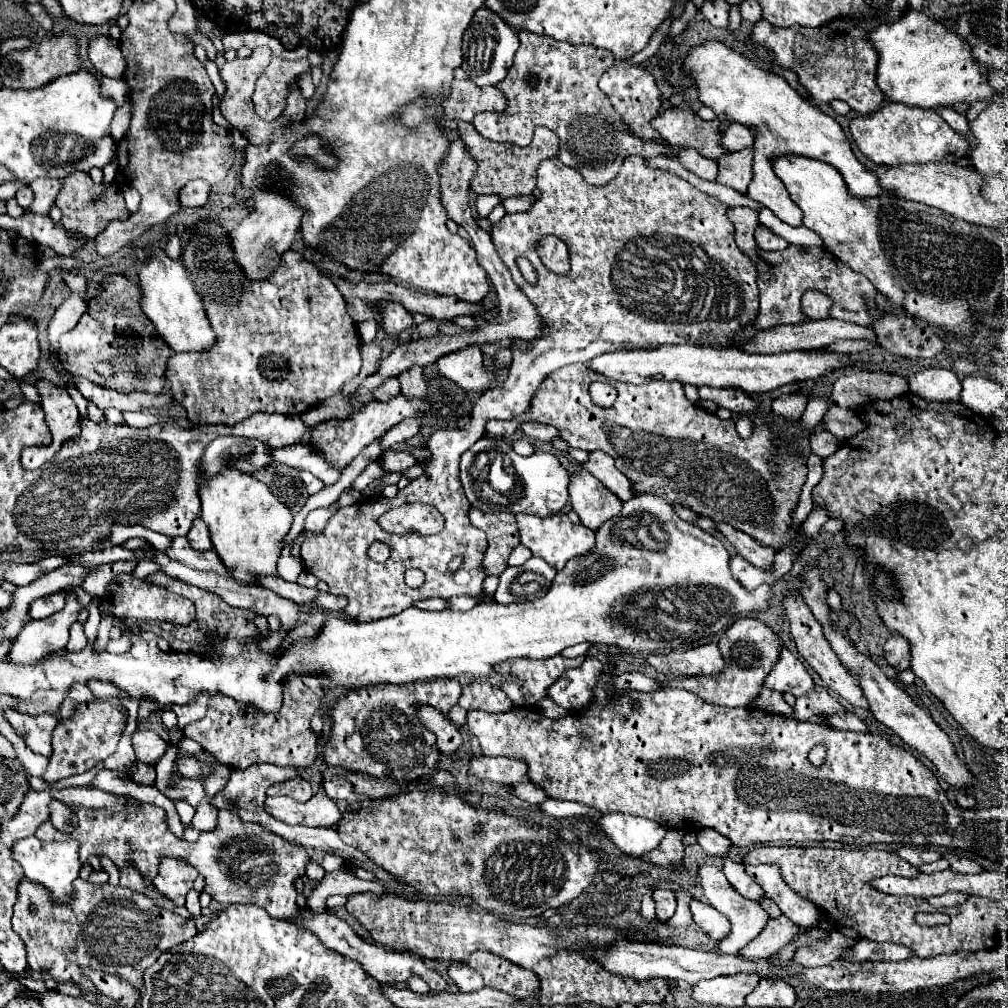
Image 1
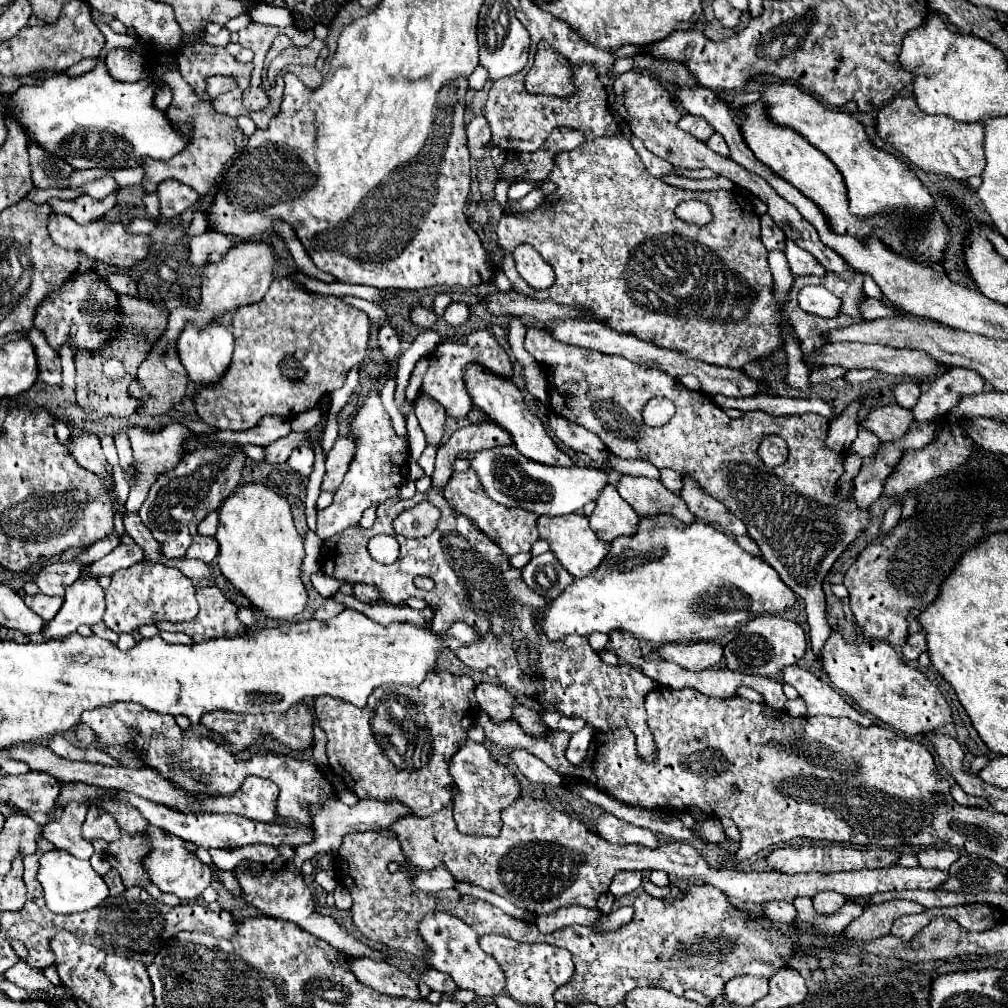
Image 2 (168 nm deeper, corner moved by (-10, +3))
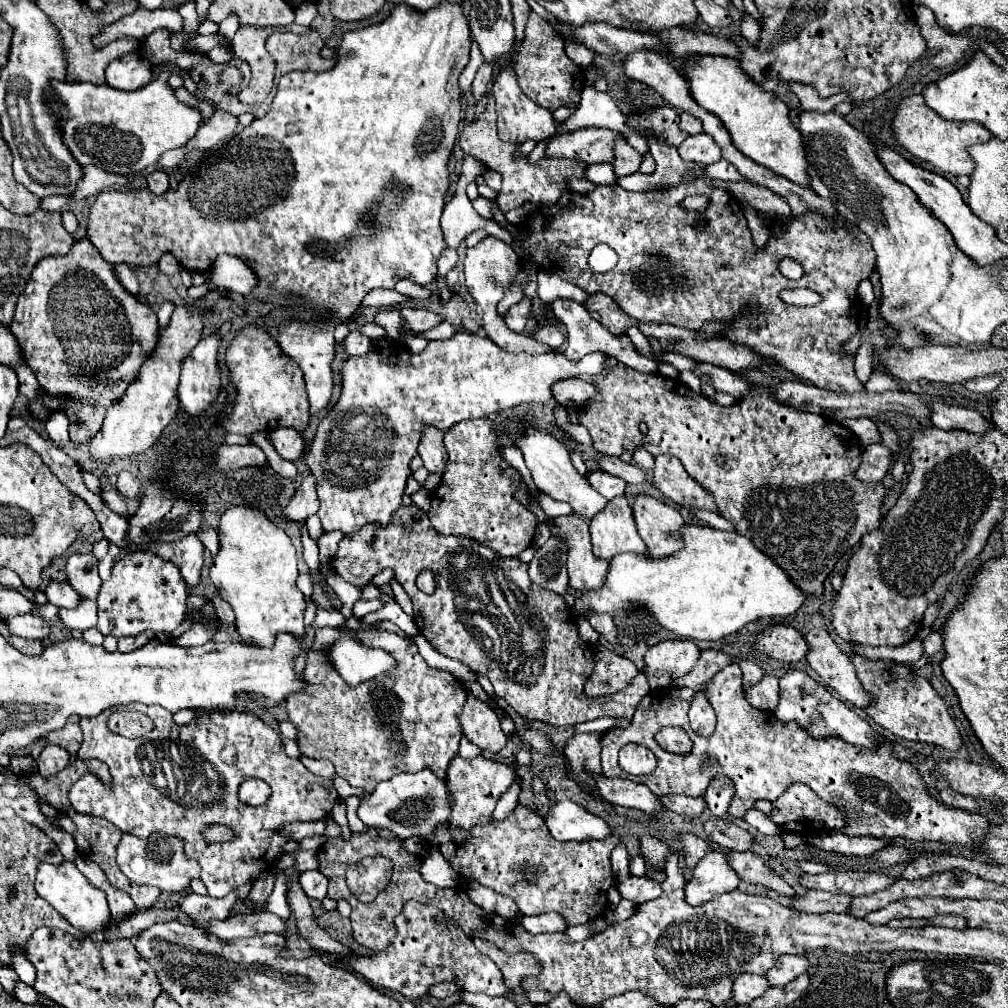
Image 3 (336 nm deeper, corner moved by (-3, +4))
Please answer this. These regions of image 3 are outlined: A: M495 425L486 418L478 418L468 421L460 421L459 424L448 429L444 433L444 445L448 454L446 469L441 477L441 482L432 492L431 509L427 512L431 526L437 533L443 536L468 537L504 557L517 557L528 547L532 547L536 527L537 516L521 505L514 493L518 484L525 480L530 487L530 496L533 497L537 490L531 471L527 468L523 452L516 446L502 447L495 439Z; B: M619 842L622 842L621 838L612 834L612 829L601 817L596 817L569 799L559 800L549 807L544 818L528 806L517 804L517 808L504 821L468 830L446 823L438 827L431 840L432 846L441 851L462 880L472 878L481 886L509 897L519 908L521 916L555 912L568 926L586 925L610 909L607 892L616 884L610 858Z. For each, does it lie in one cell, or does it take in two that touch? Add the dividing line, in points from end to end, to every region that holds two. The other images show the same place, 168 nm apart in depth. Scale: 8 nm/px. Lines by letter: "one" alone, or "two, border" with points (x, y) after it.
A: two, border (501, 446), (498, 449), (502, 456), (519, 472), (523, 479)
B: two, border (544, 818), (544, 824), (548, 832), (557, 840), (597, 839), (609, 836), (611, 833)

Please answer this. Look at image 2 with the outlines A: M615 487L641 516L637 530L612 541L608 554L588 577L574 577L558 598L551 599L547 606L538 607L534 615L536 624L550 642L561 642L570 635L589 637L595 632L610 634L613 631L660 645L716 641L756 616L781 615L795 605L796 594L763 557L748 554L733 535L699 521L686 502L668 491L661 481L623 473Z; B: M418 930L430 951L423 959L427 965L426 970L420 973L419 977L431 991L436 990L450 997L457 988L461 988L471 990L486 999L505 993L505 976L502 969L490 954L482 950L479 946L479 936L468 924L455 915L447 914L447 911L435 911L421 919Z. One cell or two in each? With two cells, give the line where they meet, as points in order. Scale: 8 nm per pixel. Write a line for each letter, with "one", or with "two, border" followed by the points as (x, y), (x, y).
A: two, border (641, 517), (651, 513), (668, 512), (684, 522), (697, 520)
B: two, border (427, 967), (447, 973), (457, 987)

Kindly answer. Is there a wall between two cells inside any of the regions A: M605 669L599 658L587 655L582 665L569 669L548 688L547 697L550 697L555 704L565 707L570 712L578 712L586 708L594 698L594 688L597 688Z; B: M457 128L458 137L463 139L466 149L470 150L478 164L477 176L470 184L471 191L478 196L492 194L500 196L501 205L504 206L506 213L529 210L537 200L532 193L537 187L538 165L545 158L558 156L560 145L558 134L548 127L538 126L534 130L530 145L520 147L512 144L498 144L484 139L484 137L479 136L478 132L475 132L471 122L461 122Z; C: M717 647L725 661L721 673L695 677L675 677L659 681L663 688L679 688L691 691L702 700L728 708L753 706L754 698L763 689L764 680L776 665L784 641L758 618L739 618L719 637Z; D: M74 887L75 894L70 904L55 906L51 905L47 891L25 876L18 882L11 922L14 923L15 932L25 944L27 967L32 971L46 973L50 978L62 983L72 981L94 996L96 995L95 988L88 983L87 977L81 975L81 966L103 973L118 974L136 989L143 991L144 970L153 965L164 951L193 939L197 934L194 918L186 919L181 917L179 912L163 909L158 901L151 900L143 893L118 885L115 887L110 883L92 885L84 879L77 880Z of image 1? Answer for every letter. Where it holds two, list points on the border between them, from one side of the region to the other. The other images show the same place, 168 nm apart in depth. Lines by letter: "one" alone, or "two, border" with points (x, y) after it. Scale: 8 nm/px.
A: one
B: two, border (531, 194), (508, 196), (501, 200)
C: one
D: one

